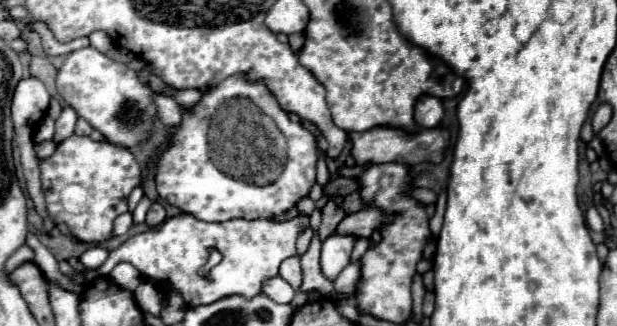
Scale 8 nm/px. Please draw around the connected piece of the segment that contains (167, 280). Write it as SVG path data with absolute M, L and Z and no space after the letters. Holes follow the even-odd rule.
M181 213L177 217L167 219L161 227L147 229L147 231L137 233L131 239L127 239L119 249L115 249L115 251L109 253L107 261L97 271L99 271L99 275L105 277L117 263L127 261L145 279L151 279L151 281L159 283L167 291L179 293L183 297L183 301L185 301L187 307L207 305L207 303L219 301L219 299L229 297L229 295L243 295L243 297L251 299L251 297L255 297L255 295L261 293L261 285L263 285L265 279L277 275L279 265L281 265L283 259L287 259L291 255L297 255L295 241L297 241L299 231L305 229L305 227L309 227L309 217L303 217L303 215L299 215L295 219L287 219L287 221L277 221L277 219L253 219L253 221L247 221L247 219L229 219L225 223L205 223L205 221L195 219L189 213ZM211 245L223 255L223 259L221 259L219 265L215 265L207 273L207 277L203 277L203 275L199 275L199 269L207 263Z

